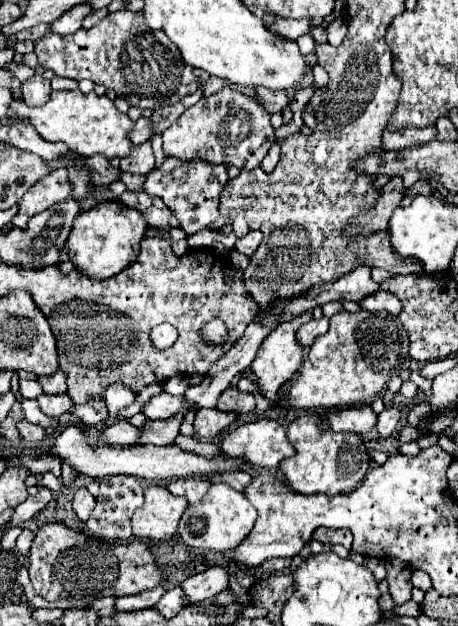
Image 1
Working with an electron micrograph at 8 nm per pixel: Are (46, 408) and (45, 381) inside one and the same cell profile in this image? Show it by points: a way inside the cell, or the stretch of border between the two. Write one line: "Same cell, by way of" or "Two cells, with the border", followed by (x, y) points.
Two cells, with the border (44, 393), (50, 395), (59, 395), (67, 393)

